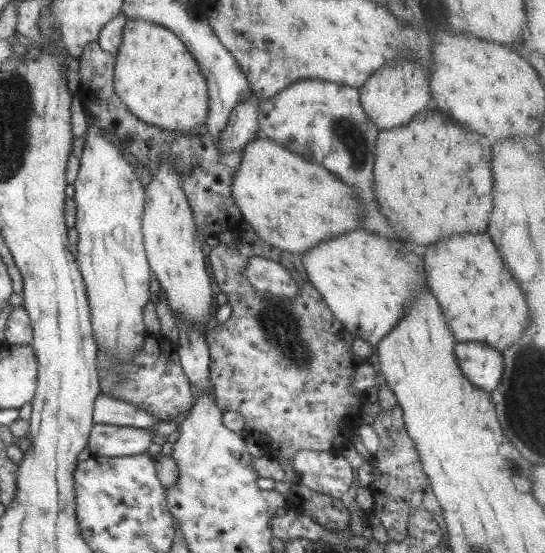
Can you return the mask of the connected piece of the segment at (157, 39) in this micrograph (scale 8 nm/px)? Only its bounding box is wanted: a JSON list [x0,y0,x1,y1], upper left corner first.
[112,17,208,134]

